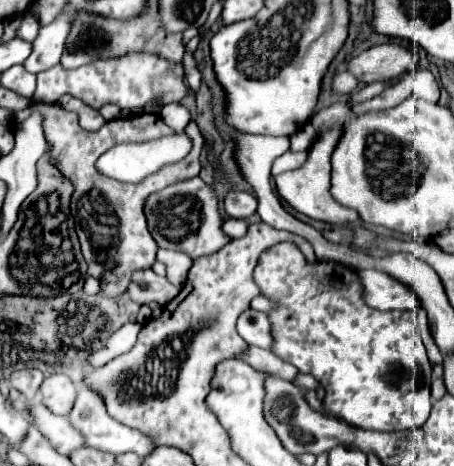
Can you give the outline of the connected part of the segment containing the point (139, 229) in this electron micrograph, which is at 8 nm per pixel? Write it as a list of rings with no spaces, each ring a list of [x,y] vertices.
[[[38,104],[38,110],[46,114],[44,134],[52,146],[54,164],[70,182],[74,182],[74,198],[72,198],[72,214],[76,220],[78,238],[82,244],[84,260],[88,264],[88,274],[100,280],[100,296],[118,298],[126,292],[130,278],[136,270],[148,270],[156,262],[158,246],[146,228],[146,218],[142,210],[142,202],[152,194],[158,192],[174,182],[198,176],[198,154],[204,146],[204,138],[196,126],[190,122],[186,128],[188,138],[192,140],[192,150],[186,158],[174,164],[166,164],[146,180],[138,184],[126,184],[112,178],[102,176],[94,162],[112,146],[122,142],[148,142],[154,138],[162,138],[172,134],[172,128],[156,114],[140,114],[136,118],[116,118],[108,120],[100,130],[88,132],[78,124],[76,112],[66,112],[56,104]]]

